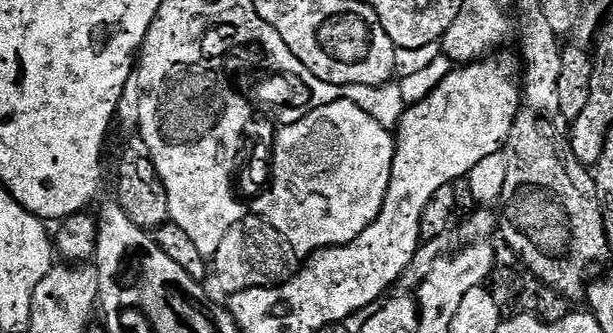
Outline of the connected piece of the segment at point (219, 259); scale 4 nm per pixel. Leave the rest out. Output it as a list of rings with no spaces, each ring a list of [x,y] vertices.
[[[253,215],[243,216],[240,223],[231,227],[228,235],[224,235],[224,240],[220,242],[220,247],[212,259],[213,276],[214,273],[218,276],[218,285],[226,295],[249,289],[268,289],[275,285],[282,285],[292,280],[299,268],[300,254],[292,247],[292,243],[288,243],[288,239],[284,239],[284,235],[280,235],[280,231],[276,231],[276,227],[269,225],[265,219]]]

